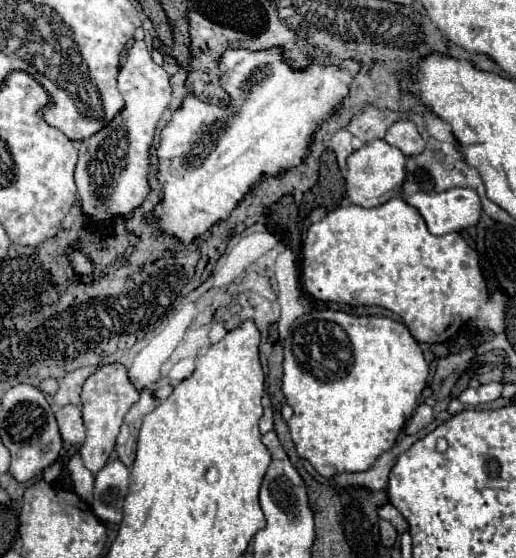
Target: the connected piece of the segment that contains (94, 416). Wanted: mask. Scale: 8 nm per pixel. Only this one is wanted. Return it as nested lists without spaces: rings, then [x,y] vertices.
[[[117,362],[101,364],[97,368],[97,372],[85,380],[83,392],[81,392],[81,402],[83,402],[83,422],[87,428],[87,438],[85,438],[79,454],[83,456],[83,462],[91,472],[99,472],[105,466],[105,462],[109,460],[109,454],[115,446],[115,438],[119,434],[123,416],[137,400],[139,400],[139,392],[131,384],[131,380],[127,376],[127,368],[123,364],[117,364]]]

